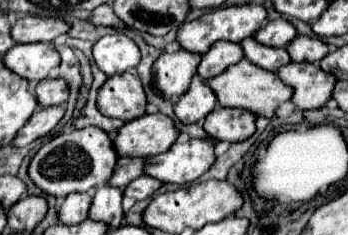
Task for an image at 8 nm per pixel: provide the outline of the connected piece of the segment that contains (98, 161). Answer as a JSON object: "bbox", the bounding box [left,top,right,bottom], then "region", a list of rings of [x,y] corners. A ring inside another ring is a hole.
{"bbox":[27,127,117,199],"region":[[[99,127],[71,129],[53,137],[31,157],[27,175],[43,193],[63,199],[69,193],[83,193],[91,187],[105,185],[113,173],[115,161],[117,153],[111,137],[105,131],[101,131]]]}

